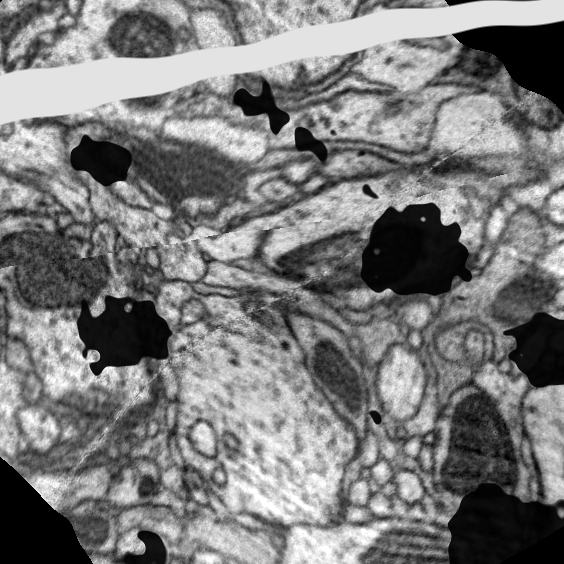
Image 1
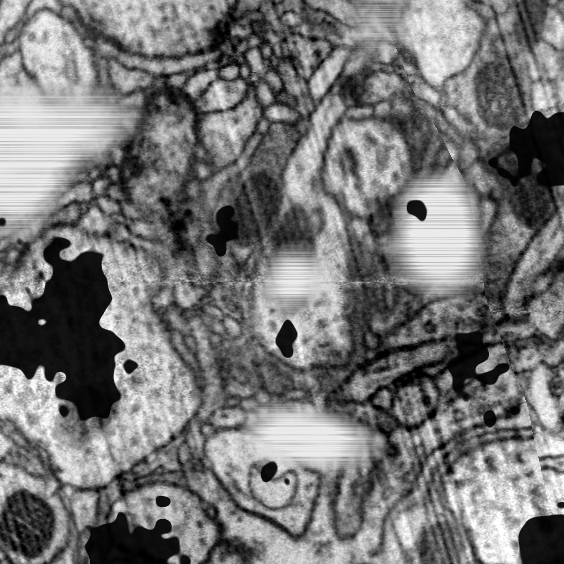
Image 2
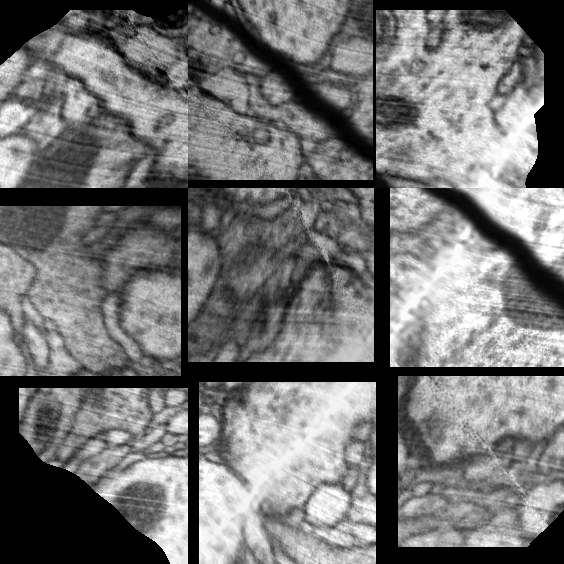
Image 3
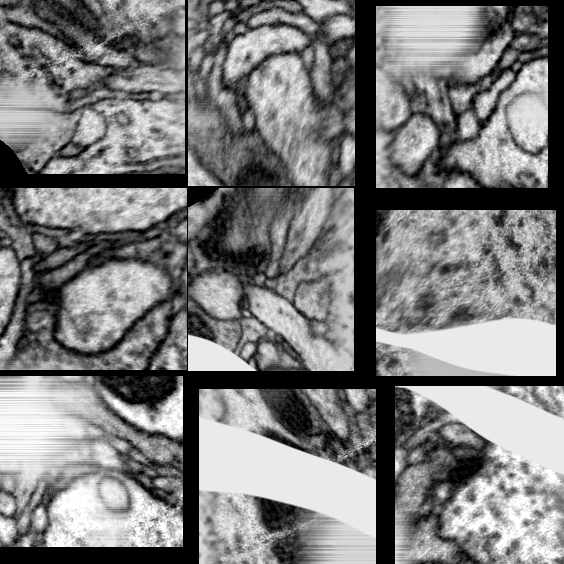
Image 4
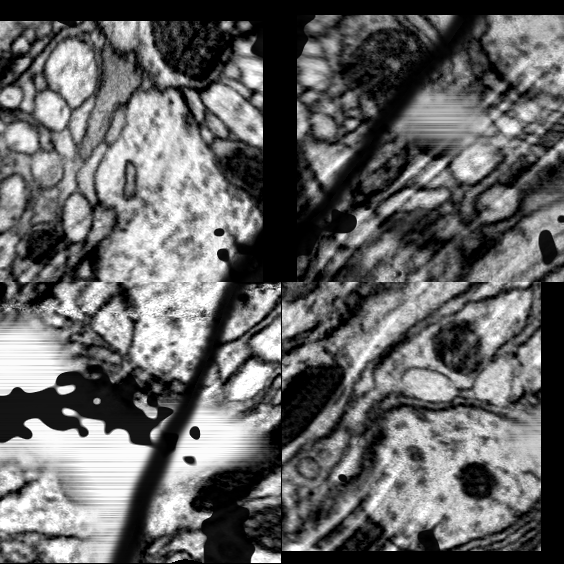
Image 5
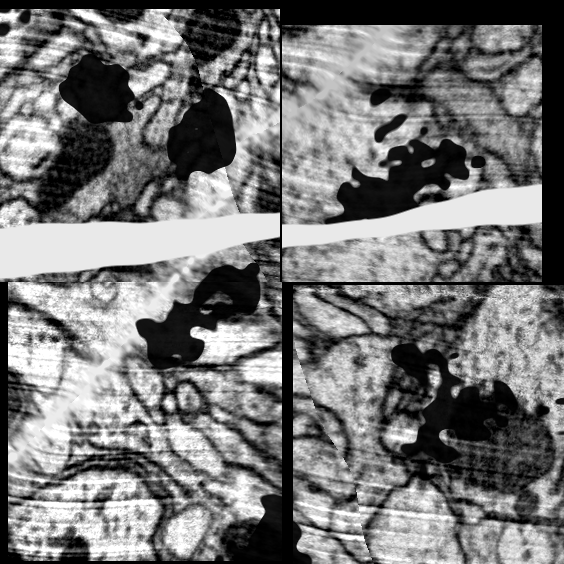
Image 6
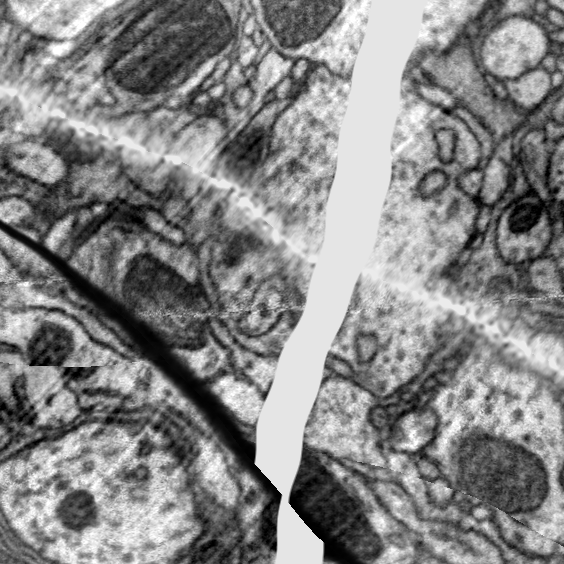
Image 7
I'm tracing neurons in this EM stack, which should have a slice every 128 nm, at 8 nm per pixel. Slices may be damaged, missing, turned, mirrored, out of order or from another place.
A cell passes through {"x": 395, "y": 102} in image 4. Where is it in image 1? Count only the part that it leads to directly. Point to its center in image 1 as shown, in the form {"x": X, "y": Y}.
{"x": 340, "y": 165}

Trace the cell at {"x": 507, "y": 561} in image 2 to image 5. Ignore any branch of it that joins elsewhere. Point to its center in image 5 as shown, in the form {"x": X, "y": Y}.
{"x": 445, "y": 476}

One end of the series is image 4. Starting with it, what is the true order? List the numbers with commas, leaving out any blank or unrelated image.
4, 2, 3, 6, 1, 7, 5

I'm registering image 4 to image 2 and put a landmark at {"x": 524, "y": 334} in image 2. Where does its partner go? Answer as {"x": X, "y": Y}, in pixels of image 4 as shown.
{"x": 90, "y": 71}

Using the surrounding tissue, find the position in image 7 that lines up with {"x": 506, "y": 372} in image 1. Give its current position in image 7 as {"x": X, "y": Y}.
{"x": 83, "y": 79}

